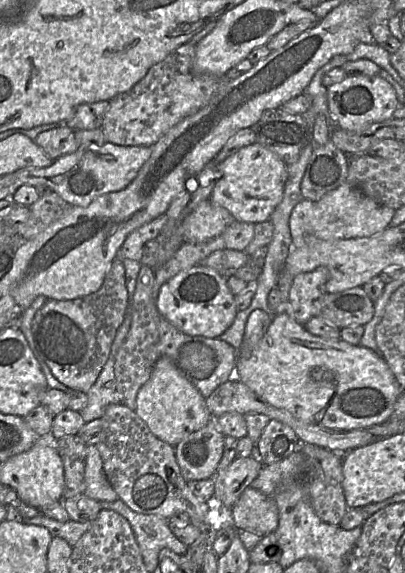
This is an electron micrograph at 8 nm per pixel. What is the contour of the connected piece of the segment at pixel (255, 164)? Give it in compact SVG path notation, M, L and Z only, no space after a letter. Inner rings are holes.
M259 143L242 147L220 163L220 178L211 201L227 209L235 221L257 224L270 220L283 198L288 179L287 165L274 152Z

